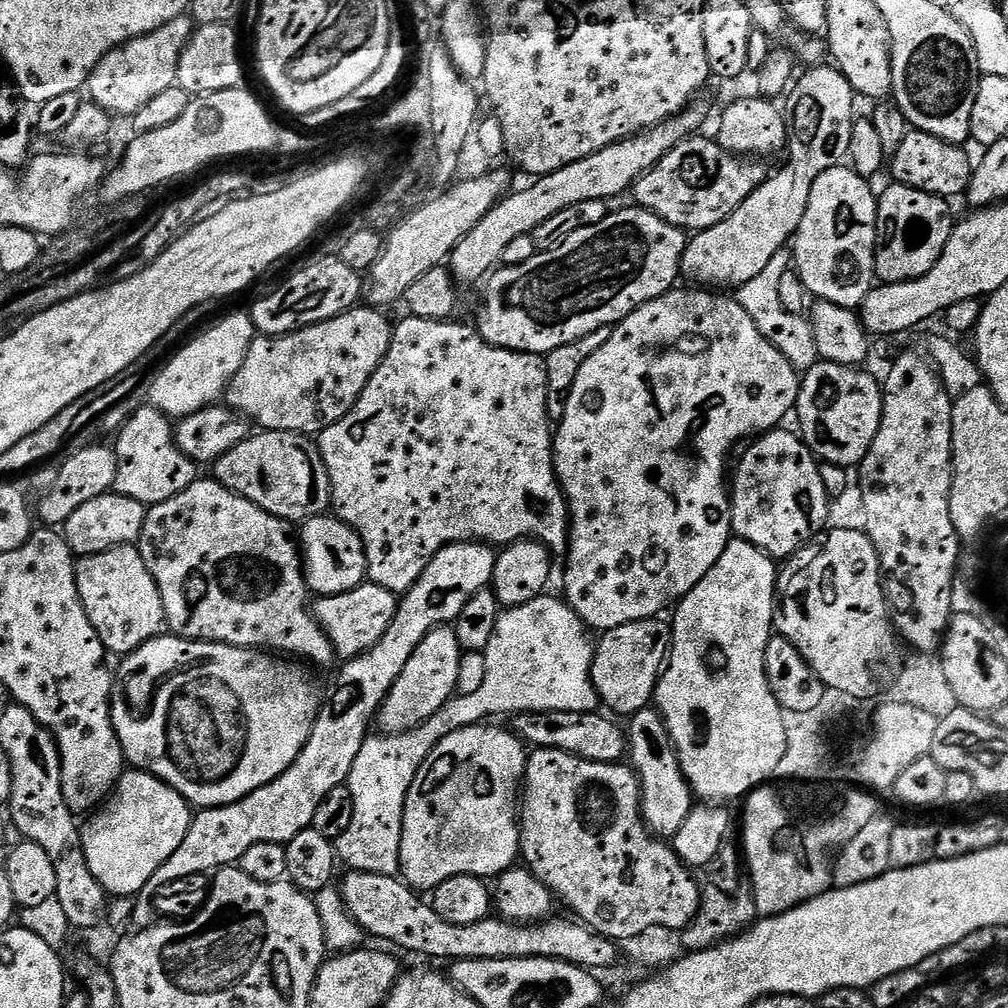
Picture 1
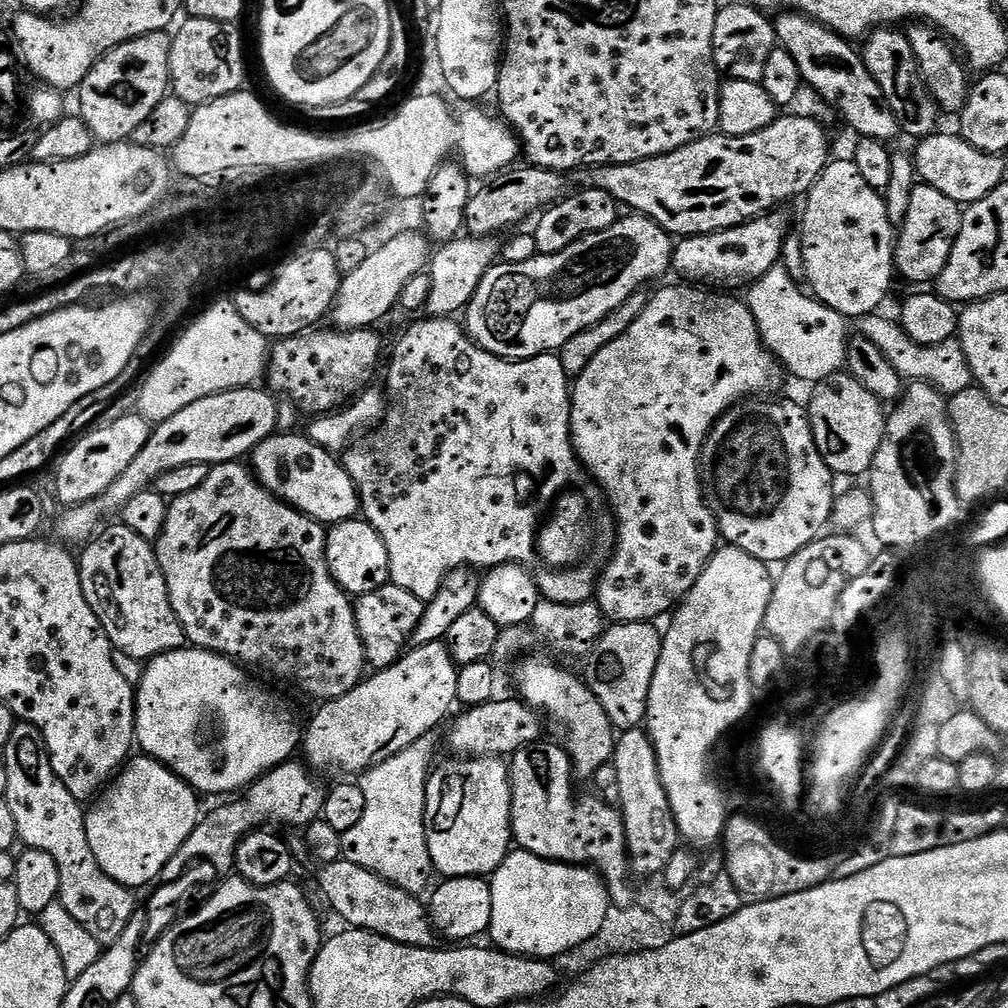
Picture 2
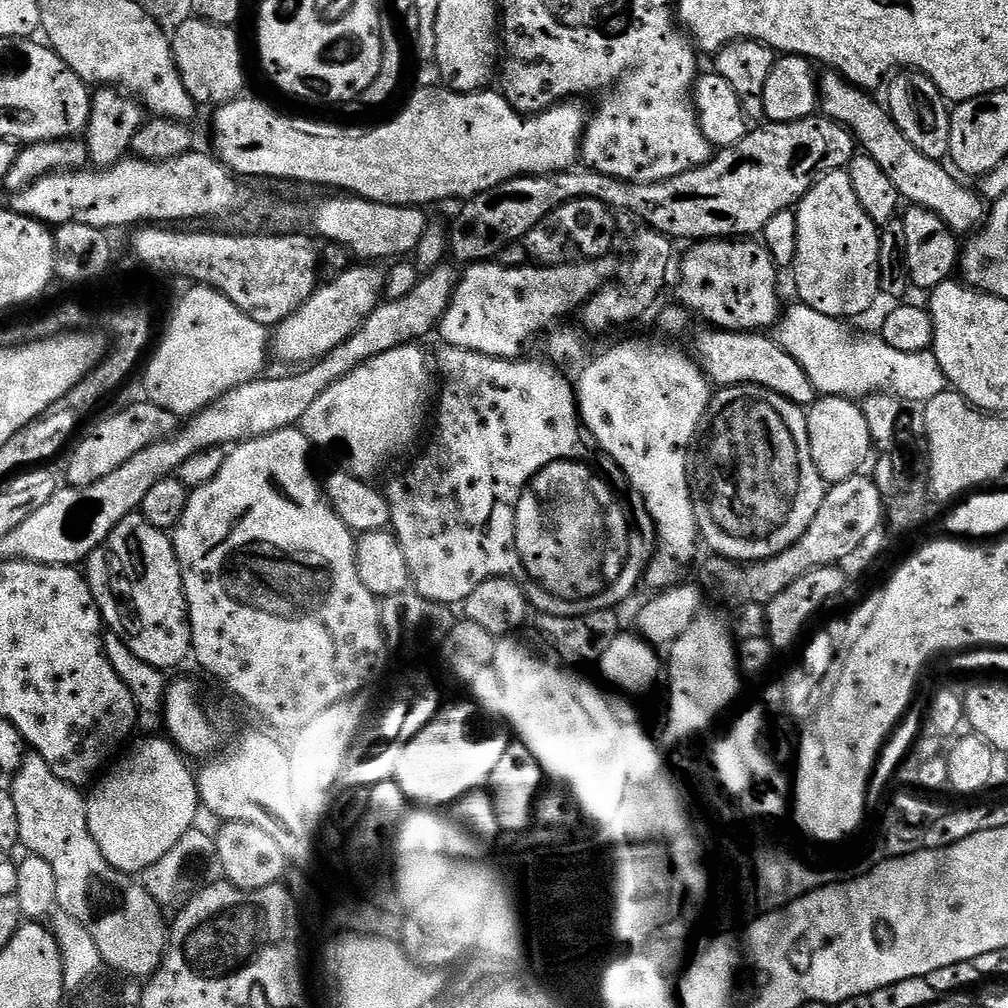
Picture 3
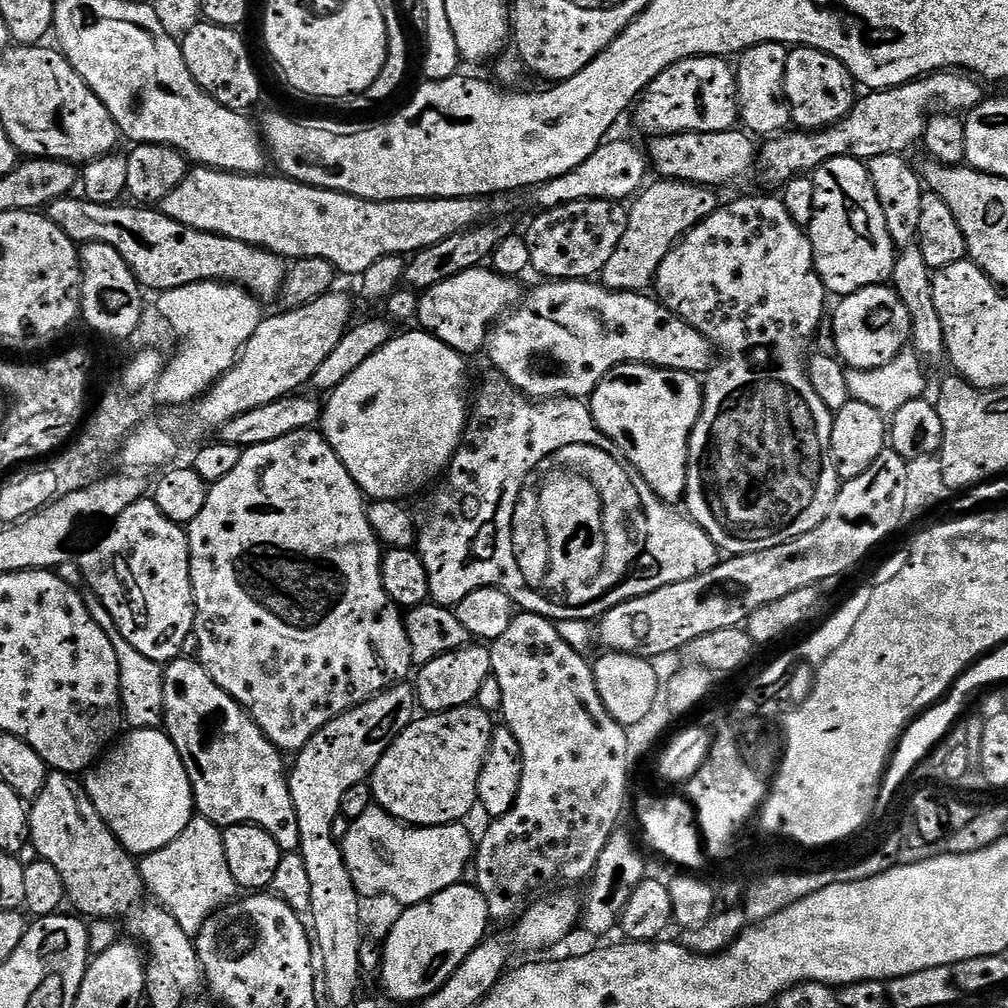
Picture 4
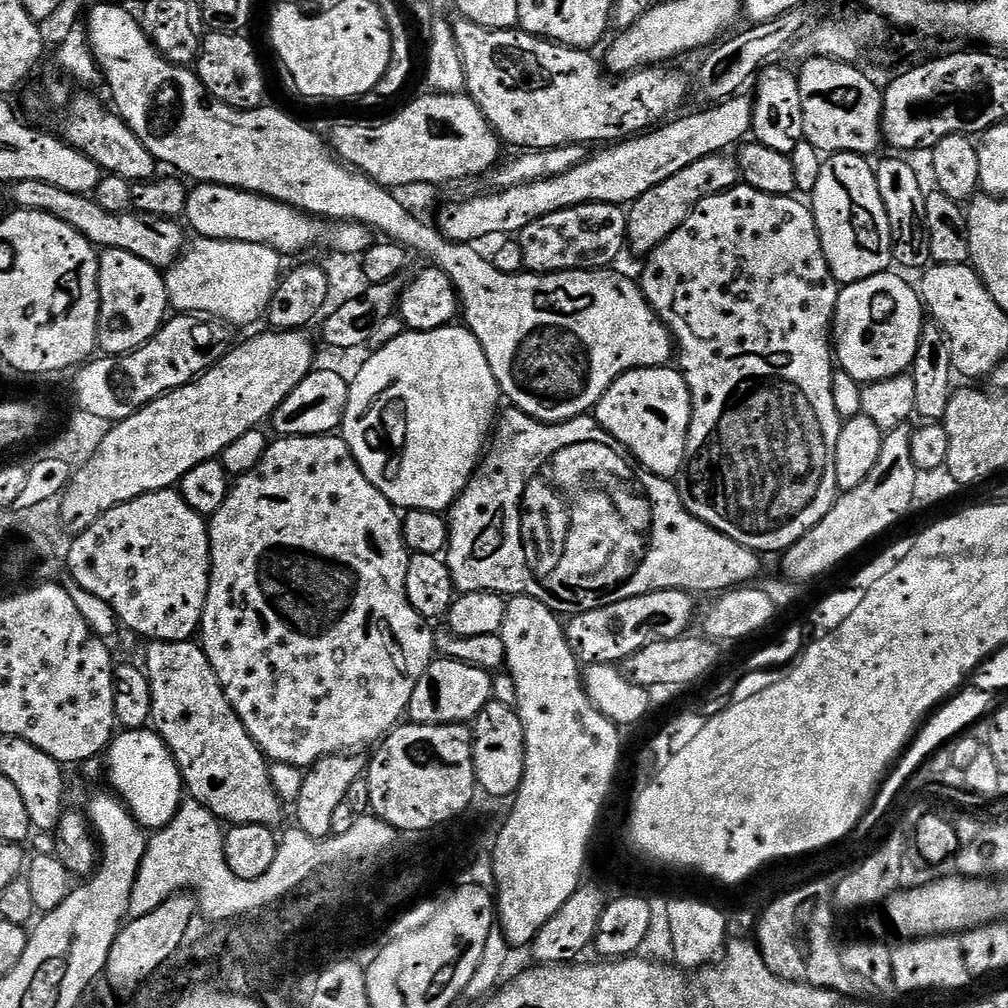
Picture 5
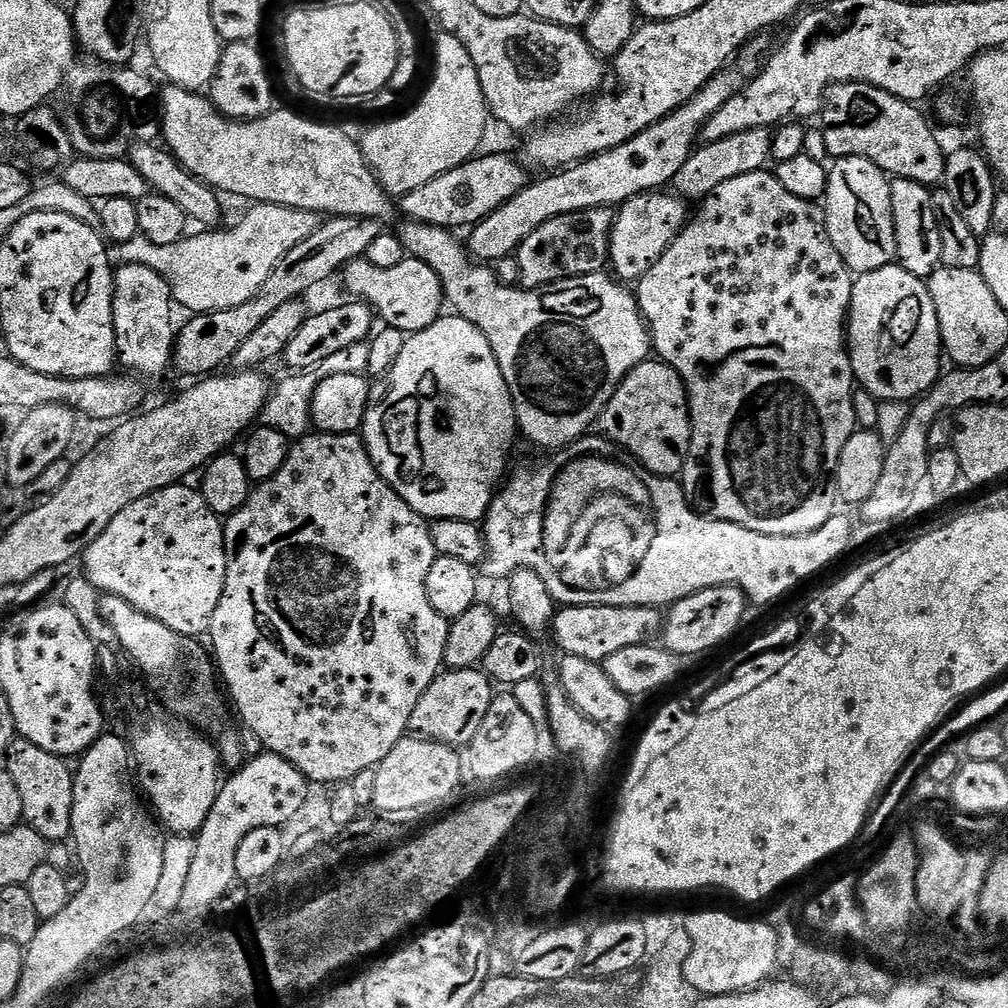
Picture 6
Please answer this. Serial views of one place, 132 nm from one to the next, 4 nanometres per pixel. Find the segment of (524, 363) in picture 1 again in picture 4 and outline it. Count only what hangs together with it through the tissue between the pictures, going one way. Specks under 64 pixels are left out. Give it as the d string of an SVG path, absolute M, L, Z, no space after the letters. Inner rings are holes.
M496 379L486 381L477 390L460 449L435 485L436 492L430 493L424 509L415 513L414 548L419 552L430 578L431 603L455 609L462 598L466 598L466 594L474 594L474 590L501 587L517 609L546 616L553 622L564 619L592 622L622 602L645 596L662 586L706 574L715 566L718 549L706 530L702 530L683 511L675 512L672 509L675 507L660 500L646 481L637 479L636 484L628 488L630 505L642 504L650 532L542 532L546 522L540 518L540 532L524 532L524 556L528 556L528 580L524 580L524 568L520 568L520 560L516 560L516 552L512 552L512 540L516 540L516 536L512 536L510 522L513 521L513 509L524 508L520 501L528 480L540 470L540 460L548 458L554 448L564 442L588 440L604 448L612 448L622 466L630 465L619 446L602 434L594 422L591 407L583 399L557 398L540 403L519 392L509 380Z

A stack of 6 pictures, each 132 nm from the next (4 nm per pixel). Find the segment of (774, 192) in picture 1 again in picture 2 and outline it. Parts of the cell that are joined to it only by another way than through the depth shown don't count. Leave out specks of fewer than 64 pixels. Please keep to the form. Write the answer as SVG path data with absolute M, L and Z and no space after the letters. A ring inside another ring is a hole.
M774 210L726 231L681 239L673 249L673 271L682 274L689 283L718 290L749 287L781 261L783 244L790 232L782 213Z

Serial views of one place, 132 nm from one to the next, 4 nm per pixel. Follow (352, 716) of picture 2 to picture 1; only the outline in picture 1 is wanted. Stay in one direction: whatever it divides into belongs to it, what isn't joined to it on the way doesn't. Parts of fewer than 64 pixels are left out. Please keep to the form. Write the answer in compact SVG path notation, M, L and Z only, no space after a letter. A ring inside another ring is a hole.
M455 627L436 628L426 634L426 638L422 638L414 650L410 662L406 662L406 670L402 670L398 682L394 682L388 691L388 697L378 713L378 724L384 727L381 729L388 734L408 732L419 724L425 724L443 704L453 699L461 655L460 639Z

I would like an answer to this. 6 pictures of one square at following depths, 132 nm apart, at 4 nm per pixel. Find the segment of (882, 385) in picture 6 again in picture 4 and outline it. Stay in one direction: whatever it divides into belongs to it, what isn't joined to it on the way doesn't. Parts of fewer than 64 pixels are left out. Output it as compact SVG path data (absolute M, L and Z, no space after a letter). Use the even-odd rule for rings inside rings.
M888 284L866 286L839 301L836 313L831 313L832 340L836 343L835 355L849 369L862 371L882 367L905 350L912 335L910 314L898 298L896 291Z

